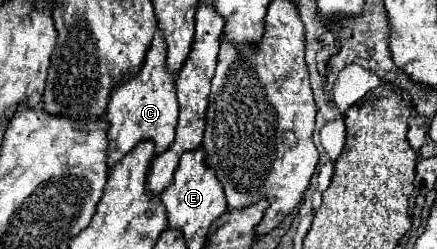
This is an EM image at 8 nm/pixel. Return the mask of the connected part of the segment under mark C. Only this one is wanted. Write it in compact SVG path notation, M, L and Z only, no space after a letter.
M155 33L153 45L145 55L145 65L141 67L141 73L137 73L137 77L129 77L125 85L117 85L117 89L113 89L113 97L109 99L105 113L105 119L109 123L109 167L143 139L155 141L157 153L163 153L165 147L173 143L179 117L175 77L175 73L165 71L165 41L161 41L161 33Z

